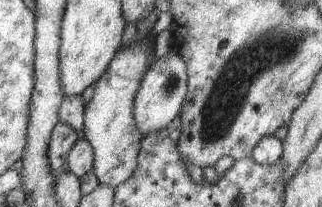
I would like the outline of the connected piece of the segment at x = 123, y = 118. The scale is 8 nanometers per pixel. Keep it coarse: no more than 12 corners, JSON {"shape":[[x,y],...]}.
{"shape":[[150,35],[116,51],[85,105],[92,171],[115,188],[142,137],[133,107],[155,61]]}

